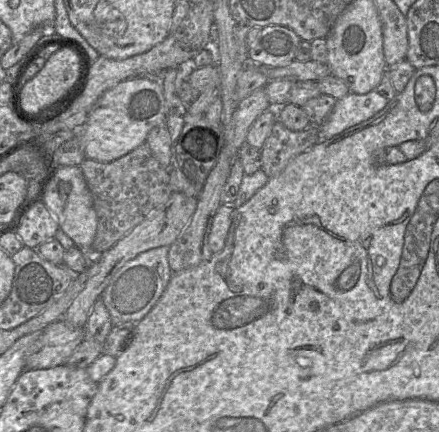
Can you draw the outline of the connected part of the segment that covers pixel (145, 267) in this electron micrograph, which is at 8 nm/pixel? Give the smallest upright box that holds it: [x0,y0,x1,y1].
[100,246,173,326]

